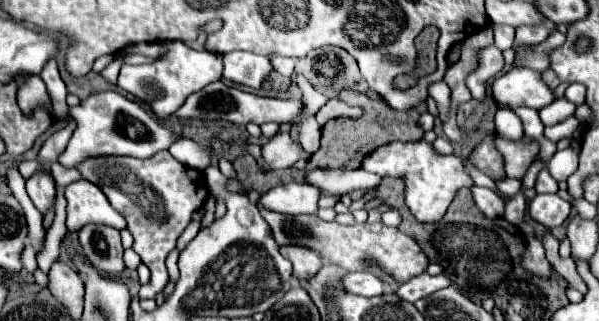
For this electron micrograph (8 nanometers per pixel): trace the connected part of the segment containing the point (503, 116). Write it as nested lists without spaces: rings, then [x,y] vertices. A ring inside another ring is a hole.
[[[499,109],[497,111],[497,115],[495,115],[495,129],[497,129],[497,133],[505,135],[507,139],[521,139],[523,137],[521,119],[509,109]]]

